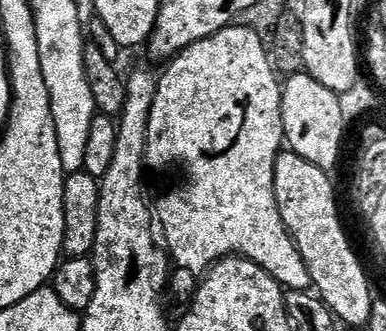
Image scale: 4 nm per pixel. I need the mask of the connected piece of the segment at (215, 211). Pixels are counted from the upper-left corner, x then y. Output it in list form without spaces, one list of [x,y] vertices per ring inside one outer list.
[[[233,23],[228,26],[227,29],[218,31],[214,35],[210,35],[206,39],[202,39],[198,43],[194,43],[190,47],[186,47],[181,53],[177,53],[175,57],[171,58],[167,62],[168,70],[163,74],[159,74],[156,83],[156,94],[154,95],[154,107],[150,111],[150,123],[148,124],[148,142],[146,143],[146,155],[144,160],[146,162],[146,169],[149,174],[152,173],[156,176],[156,201],[154,197],[154,217],[157,222],[160,221],[164,224],[164,237],[162,233],[162,241],[166,246],[167,252],[170,254],[171,260],[180,269],[189,269],[192,273],[197,273],[197,275],[203,274],[205,271],[212,268],[217,261],[221,261],[224,257],[238,256],[250,259],[254,263],[258,263],[258,267],[262,267],[266,271],[270,271],[270,275],[274,275],[274,279],[279,283],[279,285],[284,286],[285,290],[292,291],[292,289],[306,289],[306,291],[312,289],[312,280],[310,279],[310,271],[306,267],[306,263],[302,259],[302,255],[298,251],[298,247],[294,243],[294,239],[288,233],[288,229],[282,223],[282,215],[278,215],[278,203],[274,199],[274,167],[276,166],[276,160],[280,158],[282,152],[282,146],[285,144],[284,139],[284,124],[282,123],[282,107],[280,106],[280,95],[282,92],[282,81],[278,76],[275,69],[272,68],[271,61],[268,60],[268,45],[255,33],[252,29],[247,29],[246,26],[240,25],[241,23]]]

